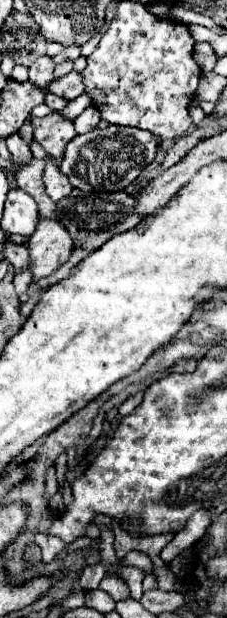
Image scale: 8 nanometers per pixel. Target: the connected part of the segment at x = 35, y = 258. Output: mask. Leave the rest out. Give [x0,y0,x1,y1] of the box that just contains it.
[27,221,73,281]

